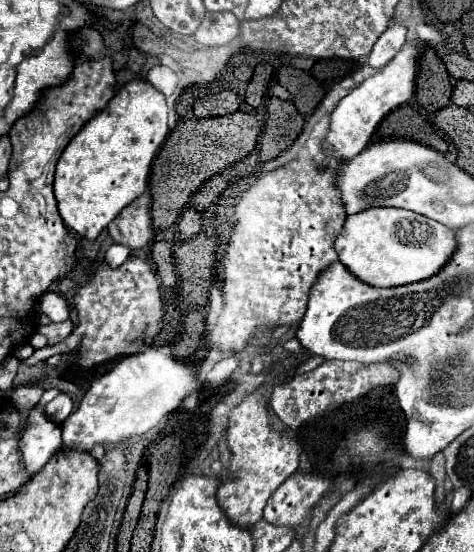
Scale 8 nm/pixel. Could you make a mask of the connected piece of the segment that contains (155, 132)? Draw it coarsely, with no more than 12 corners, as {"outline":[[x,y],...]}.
{"outline":[[124,85],[60,155],[64,225],[90,243],[148,187],[166,97]]}

